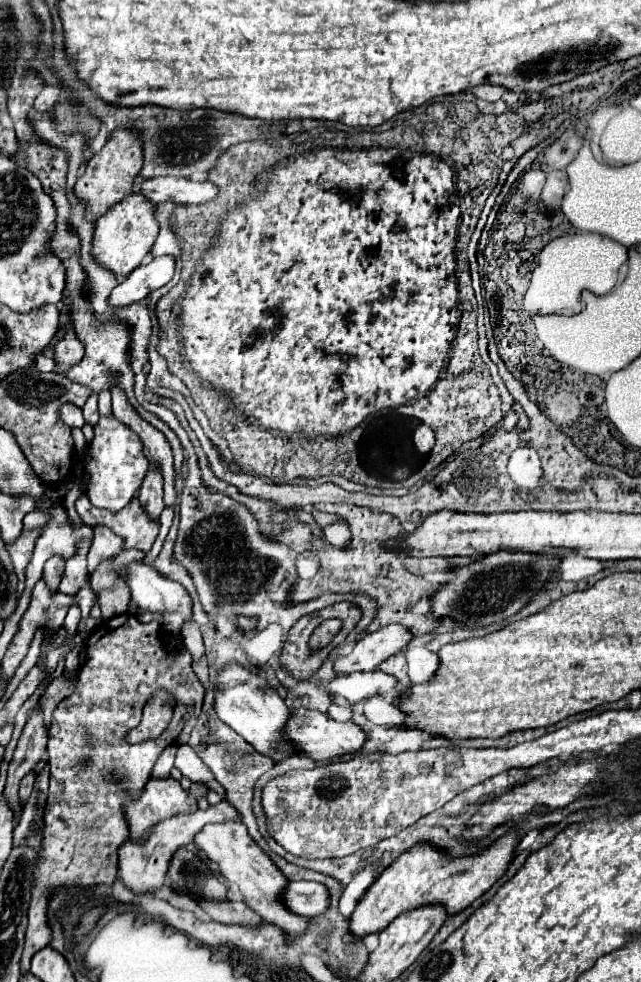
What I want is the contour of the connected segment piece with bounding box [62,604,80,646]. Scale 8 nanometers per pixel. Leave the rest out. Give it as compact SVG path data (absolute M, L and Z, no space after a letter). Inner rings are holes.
M76 604L71 605L68 609L67 615L64 620L64 624L67 630L67 636L62 646L66 646L66 644L68 644L70 640L72 640L74 634L76 634L79 622L80 622L80 608Z

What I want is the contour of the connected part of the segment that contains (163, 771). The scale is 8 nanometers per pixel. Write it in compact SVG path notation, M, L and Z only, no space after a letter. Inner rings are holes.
M172 744L172 746L158 758L158 764L154 766L152 776L166 776L166 774L170 774L170 770L172 770L172 766L174 766L174 756L176 756L176 744Z

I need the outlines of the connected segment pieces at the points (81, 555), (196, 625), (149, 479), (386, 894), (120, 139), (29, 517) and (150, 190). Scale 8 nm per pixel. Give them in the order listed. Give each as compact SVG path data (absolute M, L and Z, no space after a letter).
M82 542L76 548L78 548L76 556L66 560L66 570L62 582L58 584L58 592L62 594L72 594L70 590L78 592L86 584L86 552L90 550L90 544Z
M198 618L186 621L181 629L183 644L188 648L188 652L198 660L204 654L204 642L202 642L202 634L200 634L200 622Z
M148 470L138 500L150 518L156 520L160 516L160 512L164 510L164 502L162 502L162 474L158 470Z
M508 832L508 836L498 838L486 852L458 860L442 856L442 852L430 852L426 844L422 844L422 848L414 848L414 852L408 852L390 864L390 868L386 868L386 872L382 872L382 876L378 876L366 890L350 916L350 932L358 938L382 932L394 918L420 906L442 906L448 916L466 910L506 872L516 844L516 834Z
M122 128L112 134L112 138L106 142L106 146L94 154L84 174L78 178L74 186L74 196L84 202L86 208L86 220L96 222L100 216L104 216L114 204L118 204L122 198L126 198L134 188L134 178L138 176L142 168L142 148L138 144L138 132L130 132L128 128Z
M34 510L24 516L24 530L32 530L32 528L38 528L38 526L44 526L48 520L50 520L50 516L46 511Z
M150 178L144 180L138 190L148 202L174 202L174 204L202 204L212 200L218 194L214 184L204 180L186 180L186 178Z

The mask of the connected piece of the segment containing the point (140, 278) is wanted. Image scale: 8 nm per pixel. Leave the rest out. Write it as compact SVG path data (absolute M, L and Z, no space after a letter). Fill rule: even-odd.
M158 256L146 266L138 266L126 280L122 280L112 294L108 296L108 304L112 308L124 308L128 304L144 300L152 290L162 288L174 276L174 258Z

